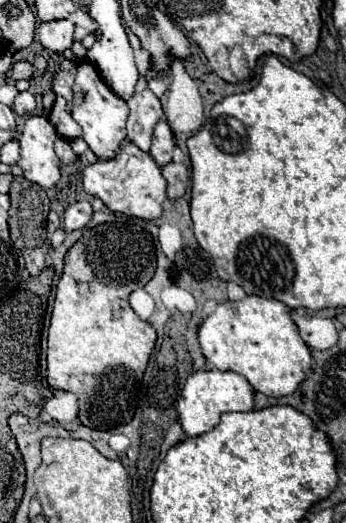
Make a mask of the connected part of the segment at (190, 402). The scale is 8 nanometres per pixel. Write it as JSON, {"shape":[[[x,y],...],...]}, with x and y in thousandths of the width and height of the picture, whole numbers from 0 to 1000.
{"shape":[[[569,709],[540,725],[540,732],[523,748],[523,759],[512,771],[517,809],[546,836],[575,836],[575,832],[610,824],[633,809],[639,790],[731,786],[731,778],[737,778],[731,755],[737,755],[731,740],[691,713],[673,713],[673,709]]]}

